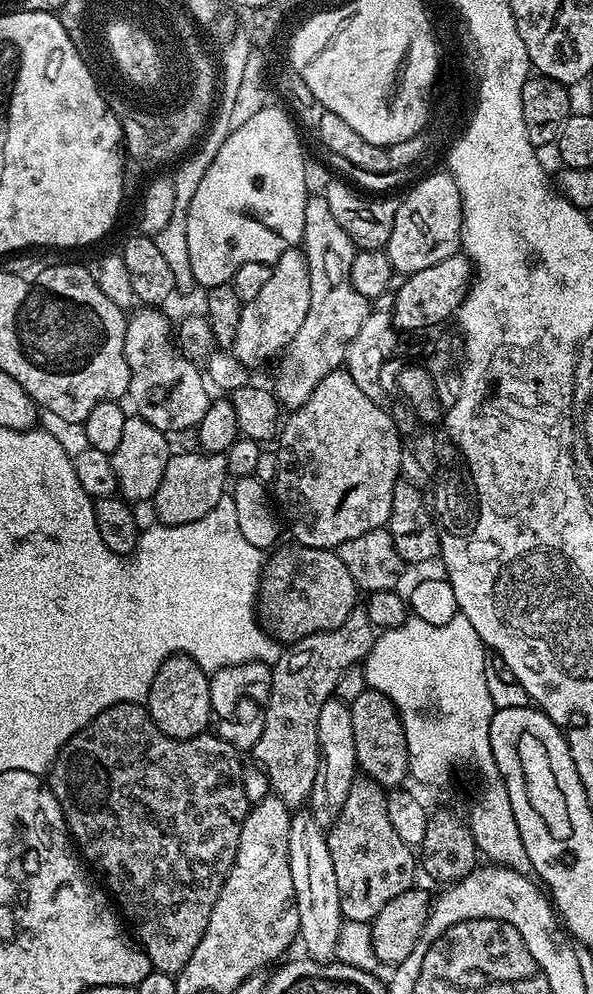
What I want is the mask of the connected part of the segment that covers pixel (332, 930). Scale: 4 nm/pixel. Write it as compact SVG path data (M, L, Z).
M306 810L295 811L290 826L290 874L294 883L295 905L298 906L299 939L303 942L311 959L321 963L331 961L336 954L337 940L344 923L341 914L341 894L338 892L338 878L335 877L334 862L331 861L330 850L325 831L313 821L311 813Z

